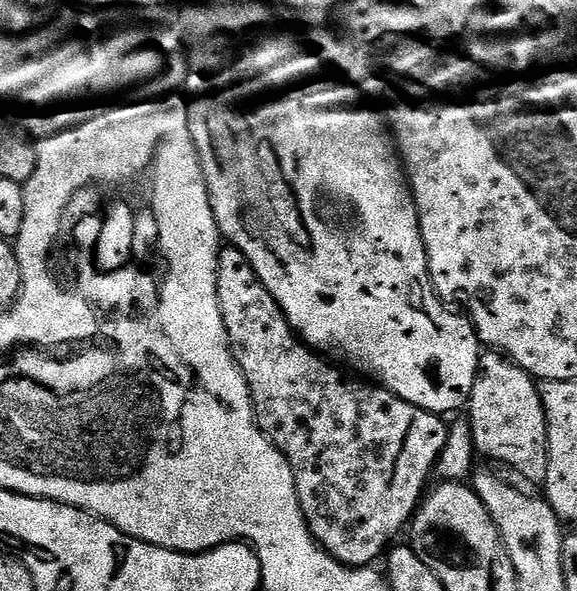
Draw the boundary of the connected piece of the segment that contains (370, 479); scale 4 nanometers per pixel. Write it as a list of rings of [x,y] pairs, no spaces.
[[[226,245],[217,257],[217,295],[219,296],[219,308],[223,316],[223,324],[227,328],[229,346],[233,350],[233,358],[237,362],[238,368],[243,372],[245,382],[249,386],[249,395],[253,401],[253,412],[257,416],[257,423],[264,432],[267,441],[280,454],[284,454],[291,464],[291,472],[295,476],[295,484],[297,485],[299,504],[311,536],[336,562],[341,562],[345,566],[354,568],[372,567],[374,565],[373,561],[377,557],[380,559],[394,545],[395,539],[393,537],[401,529],[402,533],[410,525],[413,515],[416,514],[418,506],[421,505],[423,495],[427,490],[425,481],[428,480],[429,474],[431,478],[431,475],[434,473],[443,448],[447,444],[449,426],[446,419],[442,415],[432,414],[426,410],[420,410],[417,406],[407,404],[399,396],[395,396],[380,385],[370,384],[368,381],[358,380],[348,373],[345,373],[345,375],[340,374],[337,370],[332,370],[325,363],[328,361],[320,353],[314,352],[293,333],[293,330],[289,327],[289,321],[283,316],[283,312],[275,300],[275,296],[271,296],[271,292],[267,292],[267,288],[259,280],[259,276],[255,272],[255,268],[251,268],[247,256],[243,256],[243,252],[239,252],[234,246]]]

